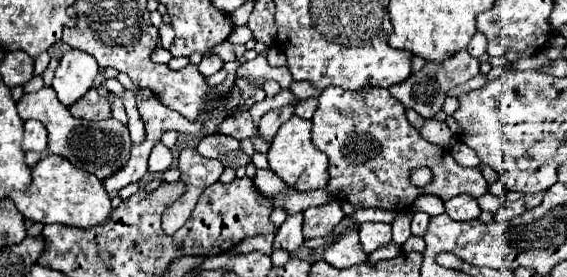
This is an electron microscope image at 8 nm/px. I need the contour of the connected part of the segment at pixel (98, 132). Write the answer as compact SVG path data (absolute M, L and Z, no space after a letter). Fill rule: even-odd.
M42 87L36 93L28 93L18 103L18 113L22 119L36 119L48 129L48 153L60 155L64 159L70 159L78 169L84 169L88 173L94 173L100 181L110 177L114 171L120 171L128 159L130 159L130 133L128 127L116 119L106 121L84 121L72 117L72 113L58 103L54 91L50 87Z

